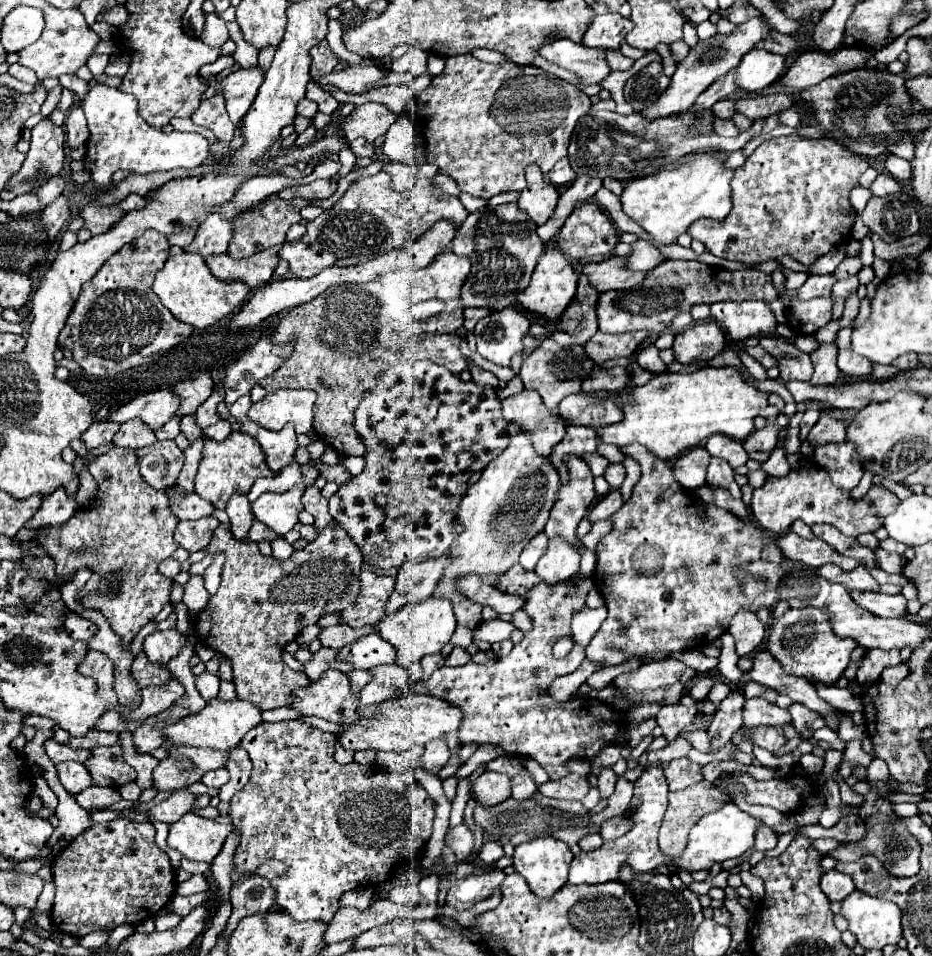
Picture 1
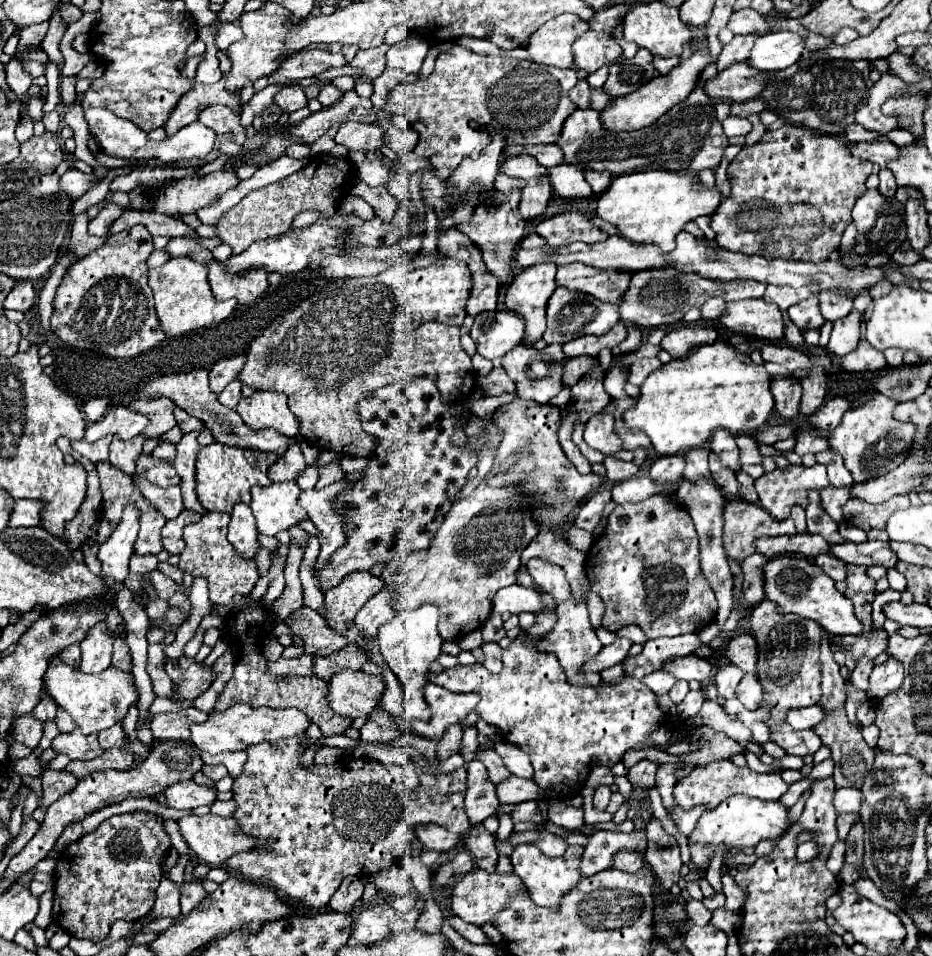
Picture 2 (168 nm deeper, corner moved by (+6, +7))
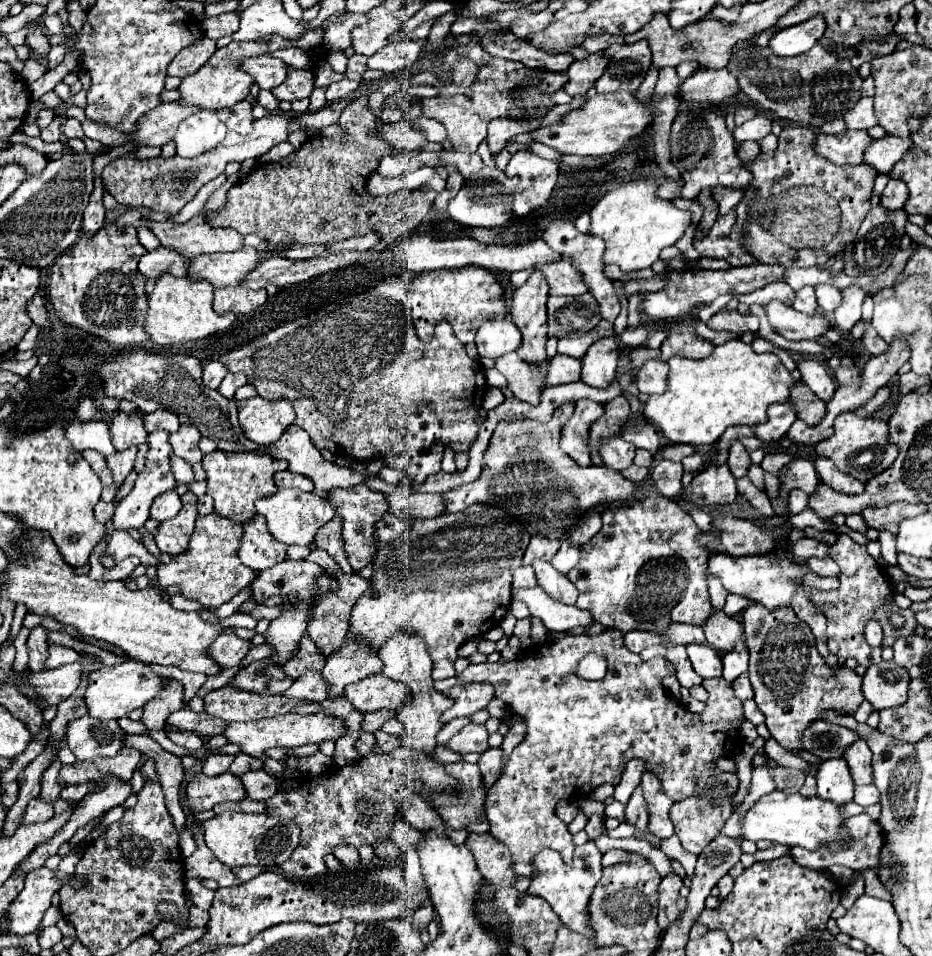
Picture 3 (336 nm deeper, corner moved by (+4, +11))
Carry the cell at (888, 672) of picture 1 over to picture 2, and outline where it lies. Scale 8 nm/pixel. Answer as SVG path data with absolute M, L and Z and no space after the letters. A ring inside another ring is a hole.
M888 658L882 664L876 664L872 674L870 674L870 688L868 688L868 698L870 700L882 700L884 696L898 692L904 680L904 668L898 660Z

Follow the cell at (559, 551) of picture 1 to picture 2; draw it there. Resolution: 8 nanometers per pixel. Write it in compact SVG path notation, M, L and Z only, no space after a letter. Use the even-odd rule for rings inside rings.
M532 558L528 562L528 572L534 578L534 582L548 594L552 594L552 598L556 602L560 600L568 600L570 596L570 584L564 576L564 570L560 566L554 566L550 562L544 562L540 558Z

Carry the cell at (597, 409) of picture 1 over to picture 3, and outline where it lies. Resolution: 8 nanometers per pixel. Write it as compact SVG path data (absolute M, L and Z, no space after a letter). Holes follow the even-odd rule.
M614 434L614 436L602 440L600 456L604 460L604 466L620 470L620 468L628 468L632 464L634 450L636 450L634 444L626 442L620 434Z

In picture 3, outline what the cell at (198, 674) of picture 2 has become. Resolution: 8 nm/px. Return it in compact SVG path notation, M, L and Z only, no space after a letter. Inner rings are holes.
M224 632L220 634L214 644L210 646L210 652L208 656L222 668L232 668L232 666L238 666L240 660L248 654L250 650L250 642L234 636L232 632Z

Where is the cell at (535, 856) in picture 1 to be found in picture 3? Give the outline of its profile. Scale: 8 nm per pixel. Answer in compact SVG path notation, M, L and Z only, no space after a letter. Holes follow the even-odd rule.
M586 842L582 846L576 846L574 860L570 864L566 864L562 860L562 856L558 852L554 852L554 850L538 852L532 858L534 876L530 878L528 892L534 894L534 896L544 898L552 906L552 910L560 916L560 922L568 924L576 932L582 932L584 936L592 936L588 924L586 924L586 908L588 908L590 892L592 892L592 888L598 884L598 880L602 876L600 858L602 858L602 854L600 854L600 850L596 848L594 842Z

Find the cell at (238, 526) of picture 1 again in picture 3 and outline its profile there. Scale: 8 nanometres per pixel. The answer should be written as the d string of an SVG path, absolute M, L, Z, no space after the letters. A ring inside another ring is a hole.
M256 514L252 520L244 522L242 528L244 528L244 534L240 538L240 550L238 550L242 564L260 572L284 560L286 544L270 536L262 516Z

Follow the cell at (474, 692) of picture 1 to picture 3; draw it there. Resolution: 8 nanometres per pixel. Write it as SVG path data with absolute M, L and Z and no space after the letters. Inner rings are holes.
M608 630L592 638L568 636L566 640L536 646L534 652L522 652L516 660L508 660L504 664L470 664L464 672L456 674L456 678L464 682L490 682L496 688L496 698L508 704L512 712L528 724L524 740L514 748L502 776L488 790L486 800L490 834L510 850L512 870L518 876L530 876L530 860L544 848L560 852L566 862L572 860L572 834L564 822L558 822L558 816L554 814L558 800L580 800L600 784L618 784L622 768L630 758L646 760L650 770L662 780L662 788L672 800L682 800L682 796L690 796L690 792L700 792L702 784L706 784L710 776L722 776L722 780L730 780L730 784L738 780L736 774L726 774L712 766L714 758L732 754L740 746L738 718L742 716L742 702L734 696L732 686L728 686L722 677L703 679L702 686L707 687L709 693L708 702L702 714L692 714L678 700L674 702L666 696L660 682L672 675L675 675L675 667L668 658L656 656L646 662L640 660L638 654L624 648L622 632L618 630ZM592 650L606 656L608 674L604 680L578 680L578 676L574 676L574 664L582 658L582 652Z

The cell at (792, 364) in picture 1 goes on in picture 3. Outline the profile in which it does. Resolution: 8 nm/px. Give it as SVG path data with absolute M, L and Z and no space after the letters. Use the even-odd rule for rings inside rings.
M784 402L782 406L770 406L768 408L768 422L766 424L758 424L754 426L754 434L764 440L766 444L780 440L788 428L794 424L796 420L796 412L794 412L794 404L792 402Z

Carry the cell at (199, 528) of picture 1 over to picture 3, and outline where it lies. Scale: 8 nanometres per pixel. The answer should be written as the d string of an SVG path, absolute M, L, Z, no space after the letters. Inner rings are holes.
M186 492L182 496L182 510L178 516L164 520L160 524L160 530L154 534L154 540L162 552L168 554L182 554L188 548L190 534L194 530L194 520L198 516L196 510L196 496L192 492Z

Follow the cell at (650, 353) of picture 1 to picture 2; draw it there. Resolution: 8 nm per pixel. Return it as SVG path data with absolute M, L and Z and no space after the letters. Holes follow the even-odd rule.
M642 358L642 360L636 360L630 366L628 382L630 384L636 384L636 386L642 386L642 382L648 378L648 374L654 372L654 370L658 370L660 366L662 366L662 362L658 358Z

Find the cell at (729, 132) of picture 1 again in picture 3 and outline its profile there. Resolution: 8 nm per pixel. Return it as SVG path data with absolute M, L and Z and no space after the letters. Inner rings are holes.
M758 114L756 118L744 122L742 126L736 126L734 128L734 138L738 142L742 142L742 140L760 140L770 132L770 124L772 122L764 114Z

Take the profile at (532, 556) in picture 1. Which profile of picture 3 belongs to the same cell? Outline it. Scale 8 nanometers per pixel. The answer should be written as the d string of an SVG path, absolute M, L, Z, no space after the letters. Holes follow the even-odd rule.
M532 536L528 548L526 548L526 554L522 558L522 564L528 566L532 564L532 560L546 560L550 562L554 558L554 554L558 552L560 548L560 540L550 540L550 538L542 538L542 536Z

